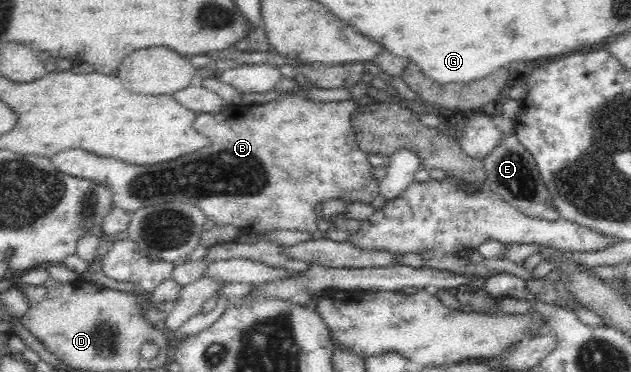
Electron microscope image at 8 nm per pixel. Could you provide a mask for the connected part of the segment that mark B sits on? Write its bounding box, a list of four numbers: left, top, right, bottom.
[51,95,380,234]

